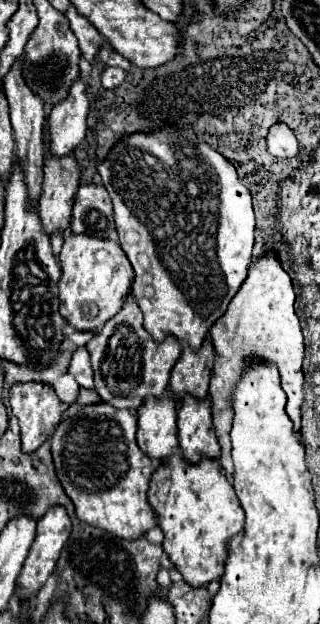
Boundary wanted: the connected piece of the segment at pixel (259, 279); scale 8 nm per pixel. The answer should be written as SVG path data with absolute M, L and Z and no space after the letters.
M264 252L260 254L248 268L248 278L240 286L238 294L232 298L226 314L216 320L210 328L210 338L214 344L214 368L210 378L208 398L212 402L212 424L216 430L218 444L222 448L220 466L226 472L226 478L232 480L232 458L230 458L230 440L228 428L232 428L232 408L228 404L230 388L242 376L244 368L252 358L262 358L266 362L274 362L280 370L282 388L288 394L286 412L296 422L296 436L302 440L300 434L300 404L304 400L304 374L302 374L302 360L304 360L304 338L300 320L294 310L294 288L290 276L280 266L278 254Z

